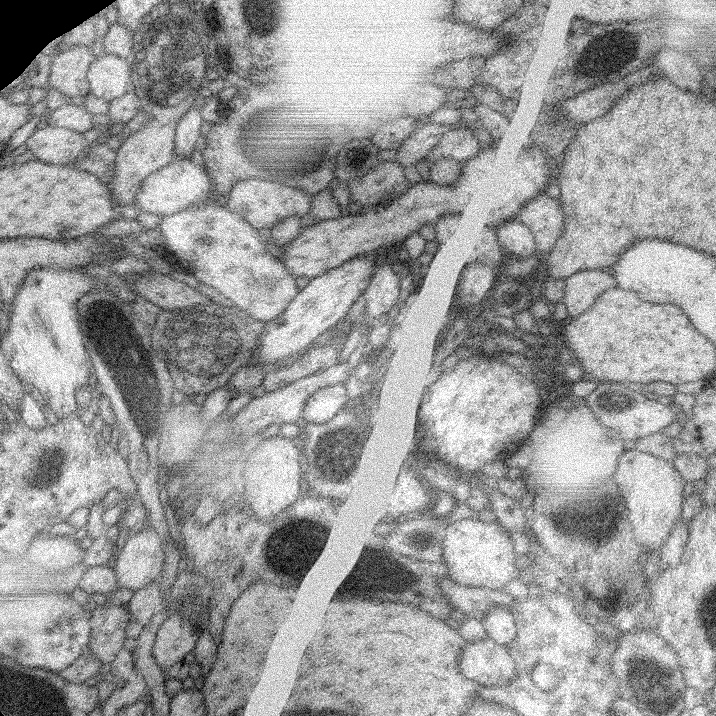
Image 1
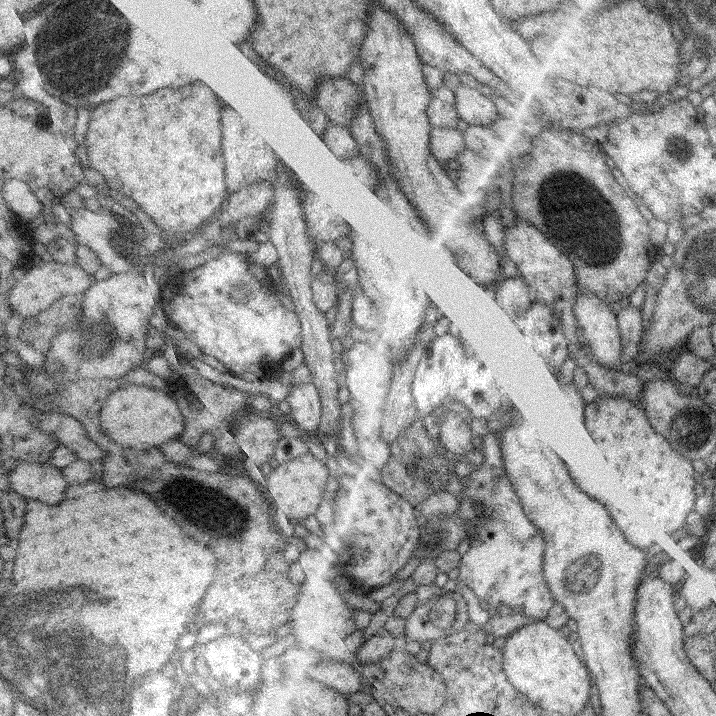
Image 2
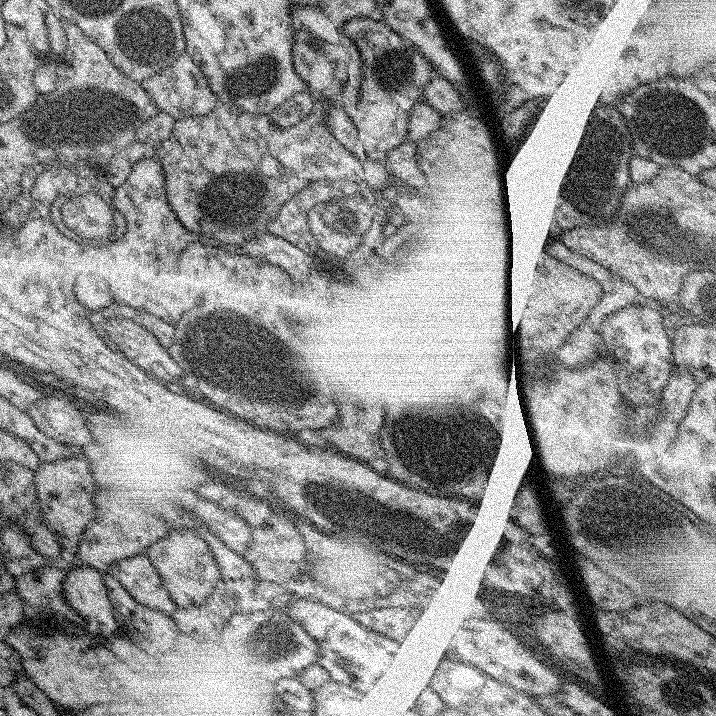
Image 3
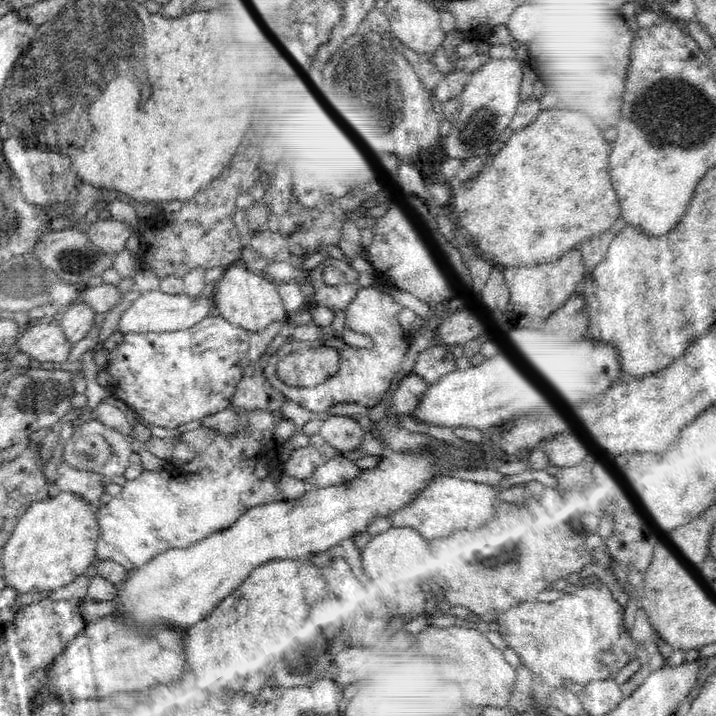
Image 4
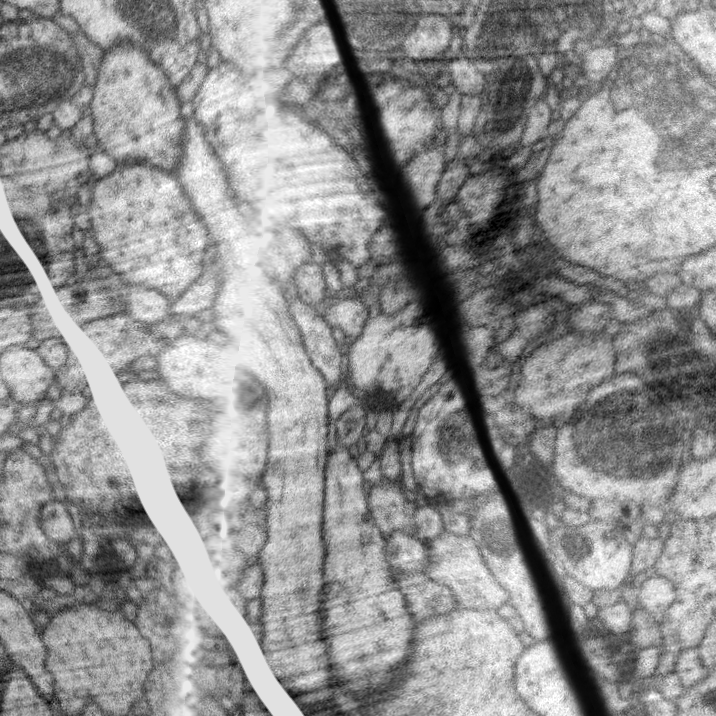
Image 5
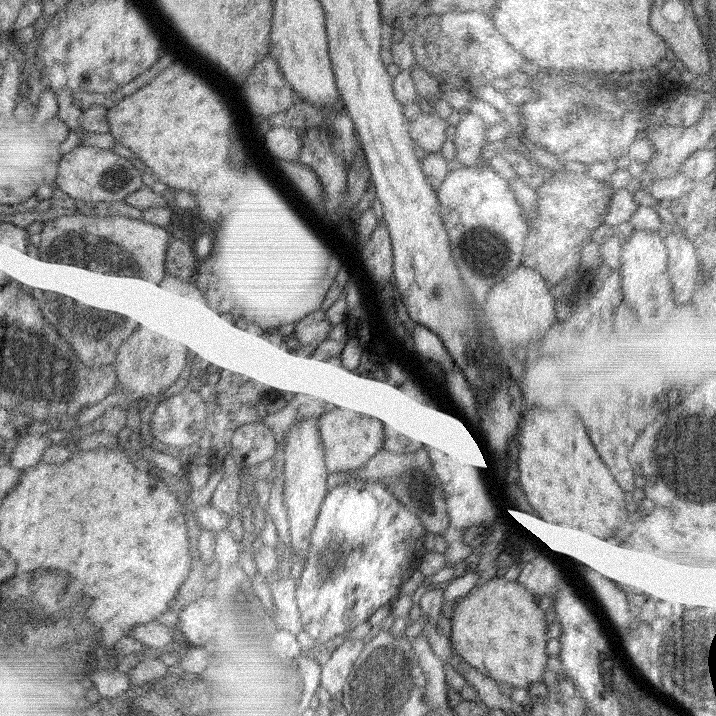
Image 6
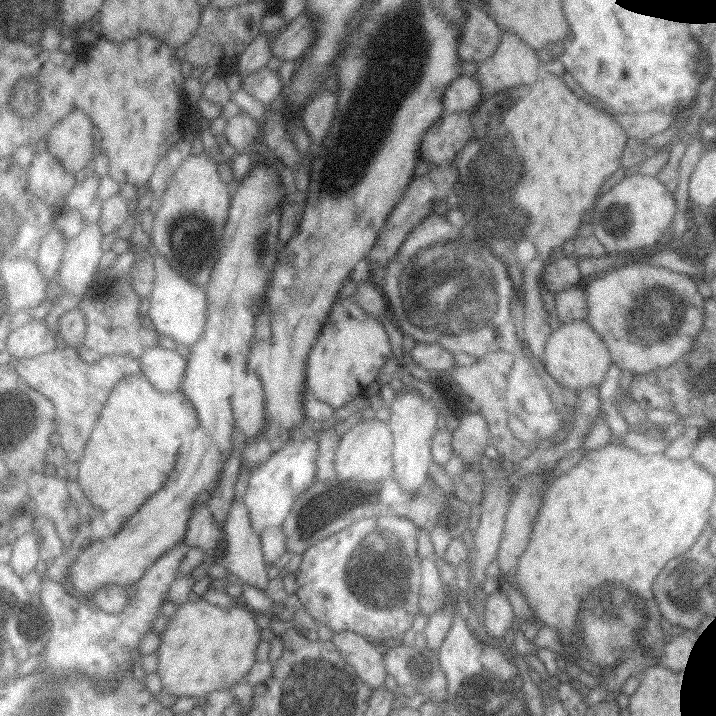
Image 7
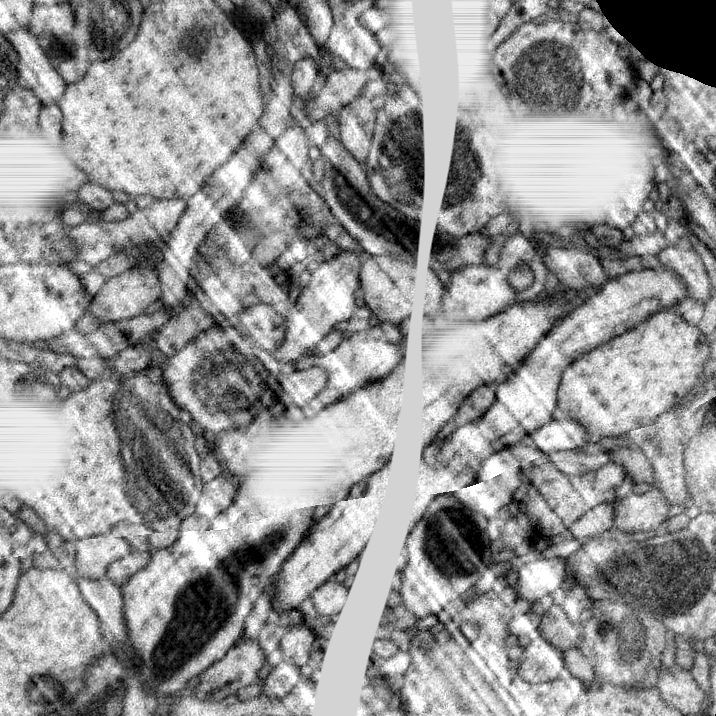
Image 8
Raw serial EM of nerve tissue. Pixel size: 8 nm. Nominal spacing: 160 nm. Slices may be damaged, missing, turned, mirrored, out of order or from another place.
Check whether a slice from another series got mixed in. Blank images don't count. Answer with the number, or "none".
3

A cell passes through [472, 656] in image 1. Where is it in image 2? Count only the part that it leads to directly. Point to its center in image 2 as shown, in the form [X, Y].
[41, 482]

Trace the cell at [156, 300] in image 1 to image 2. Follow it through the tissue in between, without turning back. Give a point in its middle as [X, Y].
[453, 434]

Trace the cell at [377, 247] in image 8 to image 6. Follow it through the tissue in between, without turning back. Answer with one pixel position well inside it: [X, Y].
[410, 477]

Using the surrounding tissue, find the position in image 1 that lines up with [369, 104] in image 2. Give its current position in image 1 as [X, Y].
[536, 204]

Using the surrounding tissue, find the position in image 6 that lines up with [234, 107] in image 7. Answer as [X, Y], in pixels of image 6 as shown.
[436, 102]

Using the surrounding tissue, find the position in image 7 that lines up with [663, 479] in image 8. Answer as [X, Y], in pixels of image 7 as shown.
[42, 368]

